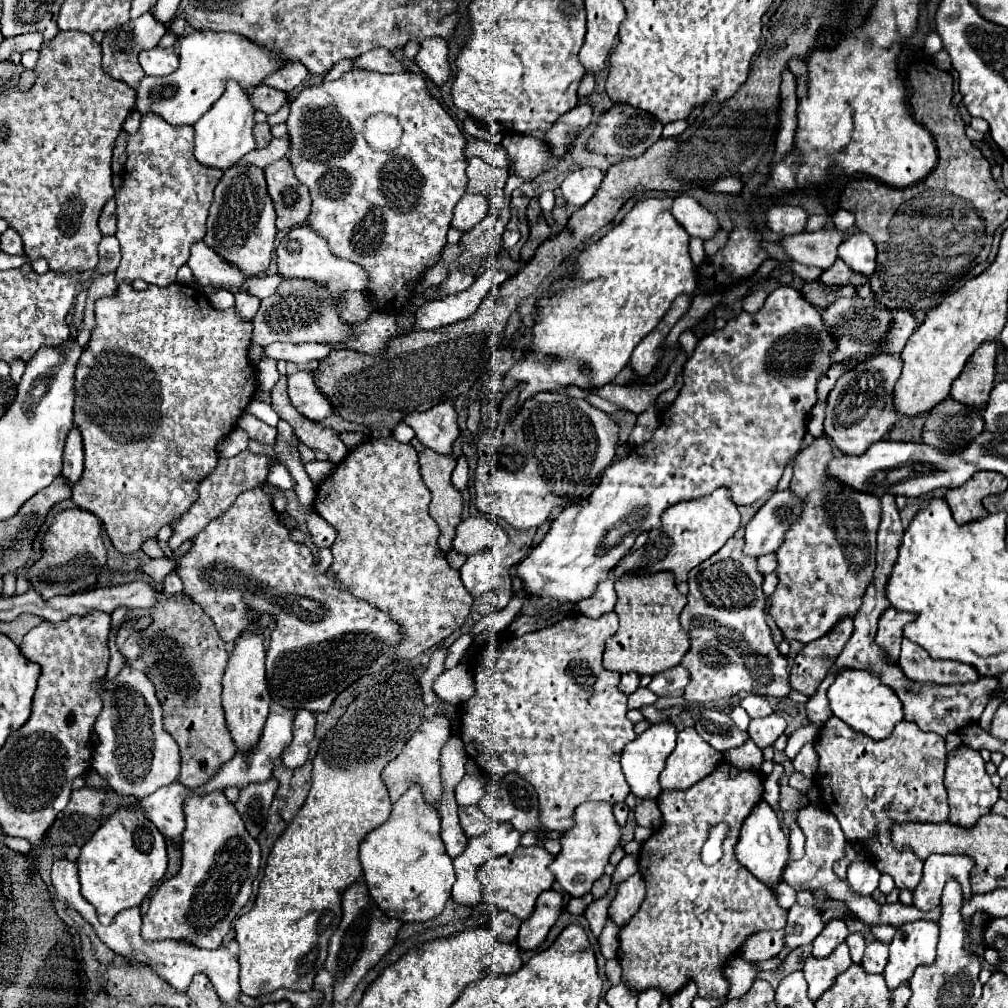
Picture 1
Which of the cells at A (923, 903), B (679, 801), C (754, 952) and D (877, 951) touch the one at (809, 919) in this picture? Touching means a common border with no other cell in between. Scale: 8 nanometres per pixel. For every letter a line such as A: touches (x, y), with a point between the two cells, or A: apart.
A: apart
B: touches (786, 920)
C: touches (782, 939)
D: apart

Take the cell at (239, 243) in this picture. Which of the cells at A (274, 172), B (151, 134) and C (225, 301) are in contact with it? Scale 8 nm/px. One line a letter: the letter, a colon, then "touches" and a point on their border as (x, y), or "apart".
A: touches (271, 199)
B: touches (210, 205)
C: apart

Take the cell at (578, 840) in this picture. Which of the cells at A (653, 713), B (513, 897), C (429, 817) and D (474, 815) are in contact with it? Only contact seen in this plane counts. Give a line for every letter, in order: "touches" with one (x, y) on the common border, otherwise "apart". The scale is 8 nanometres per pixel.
A: apart
B: touches (549, 869)
C: apart
D: apart

